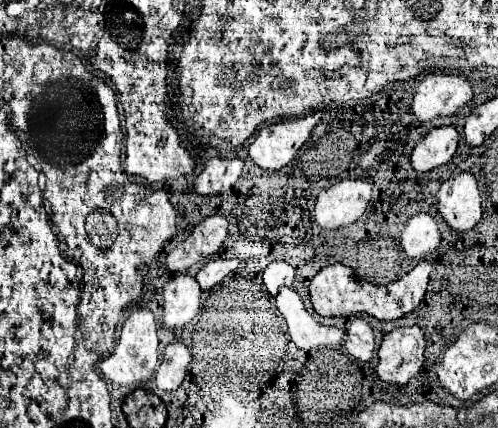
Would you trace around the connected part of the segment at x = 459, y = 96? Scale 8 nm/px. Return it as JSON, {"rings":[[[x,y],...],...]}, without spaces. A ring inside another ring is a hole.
{"rings":[[[428,74],[416,88],[412,100],[412,112],[420,122],[428,122],[434,116],[450,116],[472,100],[472,84],[464,76],[452,74]]]}

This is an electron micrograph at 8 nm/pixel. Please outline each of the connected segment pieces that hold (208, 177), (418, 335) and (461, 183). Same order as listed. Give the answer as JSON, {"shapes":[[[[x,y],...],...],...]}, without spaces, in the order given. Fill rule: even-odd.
{"shapes":[[[[212,158],[204,166],[204,170],[196,176],[194,188],[202,196],[216,196],[226,190],[232,190],[232,186],[238,182],[244,168],[242,158]]],[[[404,326],[388,332],[380,344],[376,374],[386,384],[406,384],[424,364],[426,338],[420,326]]],[[[460,172],[446,180],[436,196],[438,210],[450,228],[470,230],[482,218],[482,196],[472,172]]]]}

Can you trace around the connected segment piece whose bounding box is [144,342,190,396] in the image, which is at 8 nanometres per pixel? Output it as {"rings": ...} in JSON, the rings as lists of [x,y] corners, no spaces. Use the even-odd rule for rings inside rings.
{"rings":[[[172,342],[164,350],[164,360],[156,370],[156,382],[150,380],[144,388],[156,396],[162,396],[166,390],[178,390],[182,378],[186,378],[186,366],[190,366],[190,350],[186,350],[182,342]]]}

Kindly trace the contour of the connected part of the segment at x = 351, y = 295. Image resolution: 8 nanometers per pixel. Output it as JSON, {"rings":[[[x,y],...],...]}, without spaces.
{"rings":[[[418,262],[412,270],[408,270],[402,278],[382,286],[382,284],[372,284],[366,282],[362,278],[358,278],[358,274],[344,266],[344,264],[332,264],[322,268],[310,282],[310,300],[314,310],[320,316],[352,316],[356,312],[366,312],[378,320],[396,320],[408,312],[412,312],[424,298],[426,294],[426,286],[428,286],[428,278],[432,272],[432,264],[430,262]]]}

